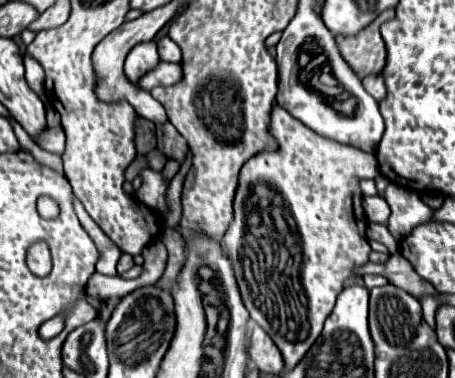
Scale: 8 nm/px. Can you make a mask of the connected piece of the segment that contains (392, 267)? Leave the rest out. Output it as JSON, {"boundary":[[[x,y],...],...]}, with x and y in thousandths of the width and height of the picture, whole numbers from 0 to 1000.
{"boundary":[[[877,669],[859,675],[851,685],[851,696],[815,696],[807,690],[802,701],[793,701],[780,728],[807,728],[807,722],[829,722],[842,728],[855,749],[864,749],[868,759],[890,765],[895,775],[903,775],[908,786],[934,780],[934,775],[960,775],[947,749],[938,749],[934,738],[921,738],[921,728],[912,722],[912,712],[903,706],[903,696],[895,696],[895,685],[886,685]]]}

